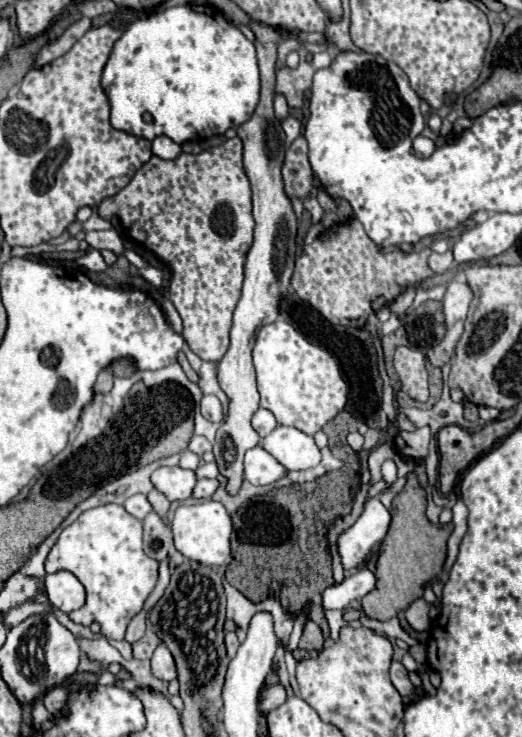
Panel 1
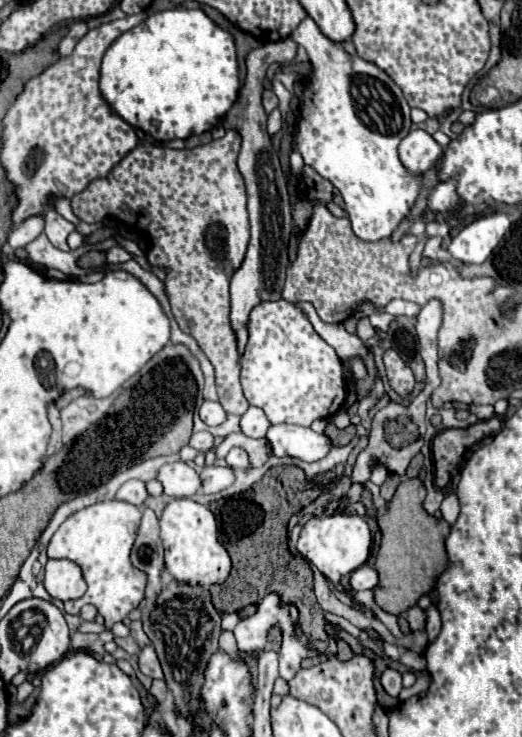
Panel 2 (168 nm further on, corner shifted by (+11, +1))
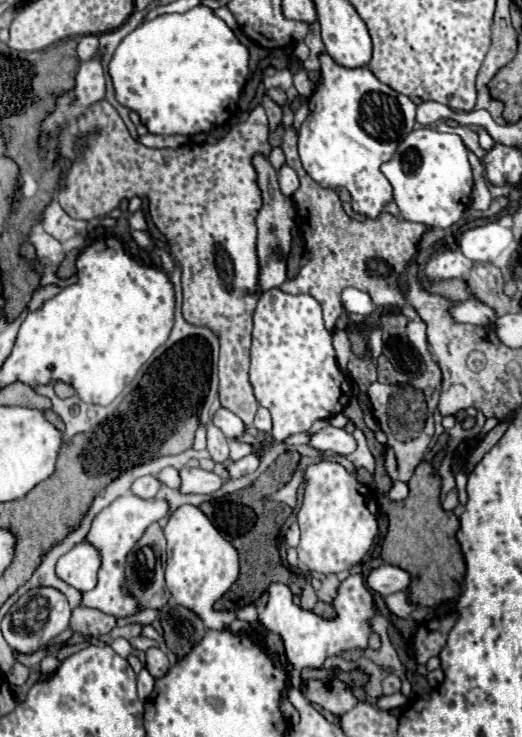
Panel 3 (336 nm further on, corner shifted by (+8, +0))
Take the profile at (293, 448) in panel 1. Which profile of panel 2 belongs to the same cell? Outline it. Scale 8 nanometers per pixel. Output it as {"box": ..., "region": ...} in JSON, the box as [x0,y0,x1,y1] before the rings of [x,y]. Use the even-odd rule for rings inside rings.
{"box":[267,425,333,461],"region":[[[273,425],[267,431],[273,455],[277,457],[299,457],[303,461],[319,461],[331,449],[333,443],[325,433],[315,433],[311,427],[299,425]]]}

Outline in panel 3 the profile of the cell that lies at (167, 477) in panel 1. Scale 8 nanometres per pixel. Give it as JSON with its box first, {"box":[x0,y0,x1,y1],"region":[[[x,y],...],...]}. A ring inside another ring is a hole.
{"box":[180,466,224,494],"region":[[[186,466],[180,470],[180,480],[180,494],[212,494],[224,484],[224,480],[214,472]]]}

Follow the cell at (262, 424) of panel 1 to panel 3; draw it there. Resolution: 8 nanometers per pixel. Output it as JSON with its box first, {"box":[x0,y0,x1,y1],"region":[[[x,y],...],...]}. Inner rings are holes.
{"box":[254,408,272,432],"region":[[[258,408],[256,412],[256,418],[254,418],[254,426],[262,432],[270,432],[272,430],[272,422],[270,422],[270,412],[266,408]]]}

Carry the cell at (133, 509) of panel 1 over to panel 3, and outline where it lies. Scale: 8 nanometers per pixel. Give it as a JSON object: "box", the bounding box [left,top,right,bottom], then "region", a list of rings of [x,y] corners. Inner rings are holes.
{"box":[132,476,160,500],"region":[[[142,476],[138,480],[134,480],[132,484],[132,494],[144,498],[144,500],[152,500],[156,496],[160,488],[160,482],[154,478],[154,476]]]}

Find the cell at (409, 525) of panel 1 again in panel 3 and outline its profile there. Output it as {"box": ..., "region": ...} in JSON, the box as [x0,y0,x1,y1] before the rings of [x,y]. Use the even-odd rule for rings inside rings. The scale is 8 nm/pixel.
{"box":[380,462,466,608],"region":[[[420,462],[412,480],[408,482],[408,490],[410,490],[408,498],[402,500],[400,504],[388,498],[382,498],[380,502],[380,508],[384,504],[384,514],[388,514],[390,518],[388,534],[382,546],[382,560],[386,564],[404,568],[408,574],[412,574],[412,584],[408,588],[410,590],[408,600],[412,604],[434,608],[446,600],[456,598],[462,590],[466,564],[464,564],[458,540],[454,538],[458,530],[458,520],[454,512],[442,510],[440,478],[428,462]],[[418,542],[420,542],[420,552],[418,552]],[[418,564],[420,564],[420,572],[418,572]]]}

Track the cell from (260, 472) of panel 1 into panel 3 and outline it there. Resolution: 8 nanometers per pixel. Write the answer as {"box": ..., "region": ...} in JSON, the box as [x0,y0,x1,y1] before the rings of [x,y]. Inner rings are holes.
{"box":[230,440,254,460],"region":[[[232,440],[230,442],[230,460],[240,460],[244,456],[248,456],[254,448],[250,444],[242,444],[242,442],[236,442]]]}

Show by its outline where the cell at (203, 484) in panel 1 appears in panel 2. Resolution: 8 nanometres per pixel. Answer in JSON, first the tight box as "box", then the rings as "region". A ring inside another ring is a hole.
{"box":[201,467,235,493],"region":[[[205,467],[201,471],[201,481],[203,481],[203,493],[217,493],[229,487],[235,481],[235,471],[231,467]]]}

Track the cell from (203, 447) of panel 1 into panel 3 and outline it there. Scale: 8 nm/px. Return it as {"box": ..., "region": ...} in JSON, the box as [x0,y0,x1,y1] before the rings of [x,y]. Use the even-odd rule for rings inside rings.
{"box":[208,424,228,462],"region":[[[212,424],[208,426],[208,452],[214,462],[228,460],[228,438]]]}

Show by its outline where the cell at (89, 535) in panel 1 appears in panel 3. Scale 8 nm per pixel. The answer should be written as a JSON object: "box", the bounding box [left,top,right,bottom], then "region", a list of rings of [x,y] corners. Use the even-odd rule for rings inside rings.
{"box":[82,494,168,618],"region":[[[124,494],[94,516],[92,528],[88,530],[88,536],[86,536],[86,542],[92,544],[100,552],[102,560],[100,560],[98,584],[92,592],[82,594],[82,606],[102,610],[104,614],[110,614],[116,618],[126,618],[140,610],[140,604],[136,604],[136,598],[124,588],[126,556],[134,548],[134,544],[142,538],[144,530],[152,522],[158,522],[166,512],[168,512],[168,504],[164,500],[142,500],[134,494]]]}

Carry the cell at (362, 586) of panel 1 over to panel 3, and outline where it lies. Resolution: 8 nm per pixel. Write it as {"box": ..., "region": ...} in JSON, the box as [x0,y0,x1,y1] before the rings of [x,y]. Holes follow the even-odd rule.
{"box":[366,564,410,596],"region":[[[384,564],[380,568],[374,568],[366,578],[368,588],[378,592],[380,596],[406,590],[408,582],[410,582],[408,572],[404,572],[402,568],[396,568],[396,566],[388,566],[388,564]]]}

